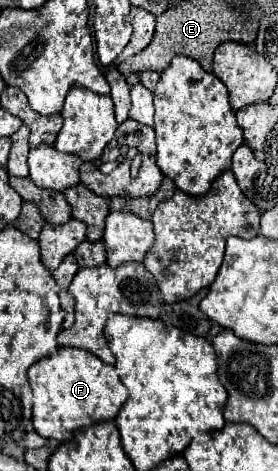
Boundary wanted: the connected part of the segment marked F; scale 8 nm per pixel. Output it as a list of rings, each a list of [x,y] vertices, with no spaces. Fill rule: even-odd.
[[[59,348],[53,356],[35,362],[29,368],[29,384],[35,394],[33,426],[37,434],[61,444],[69,442],[79,428],[113,420],[129,396],[113,366],[79,348]]]

